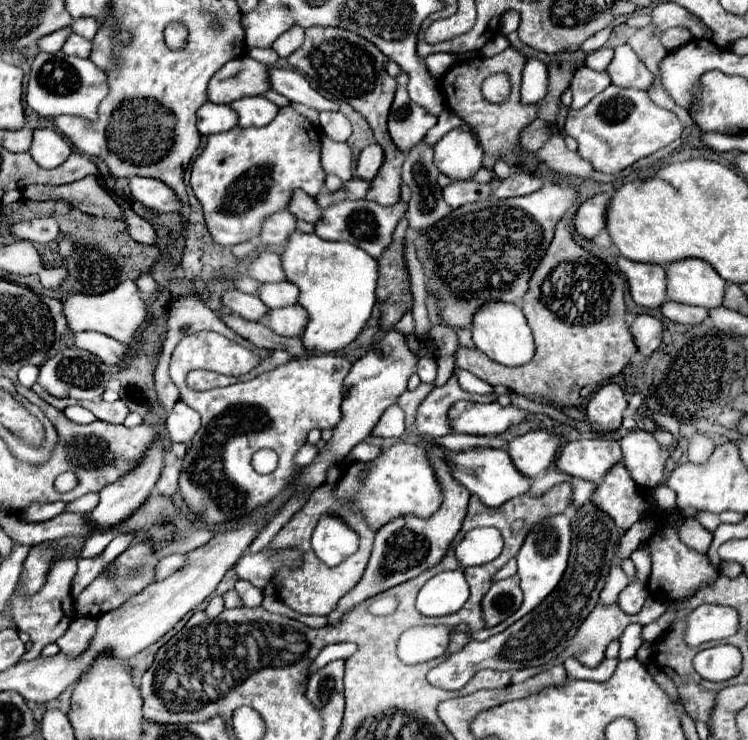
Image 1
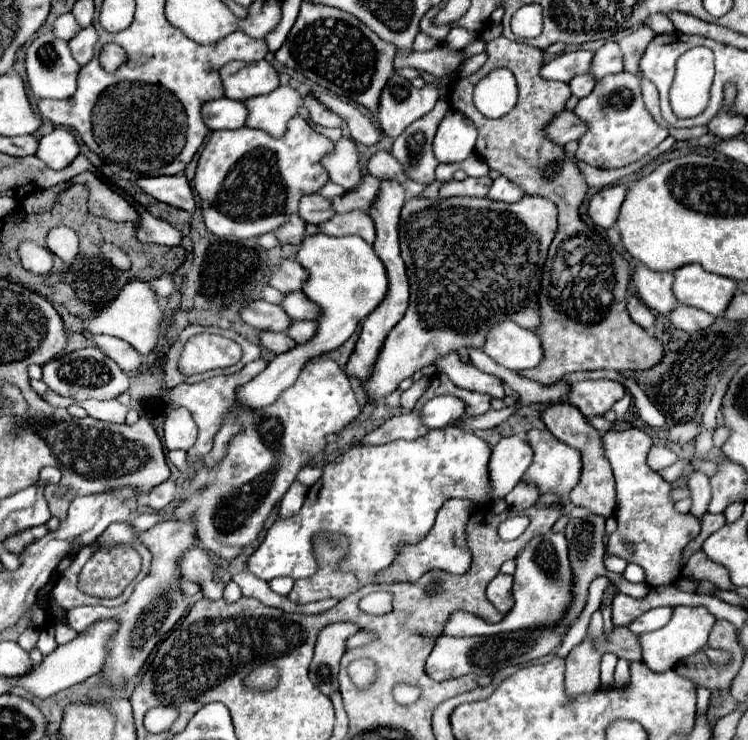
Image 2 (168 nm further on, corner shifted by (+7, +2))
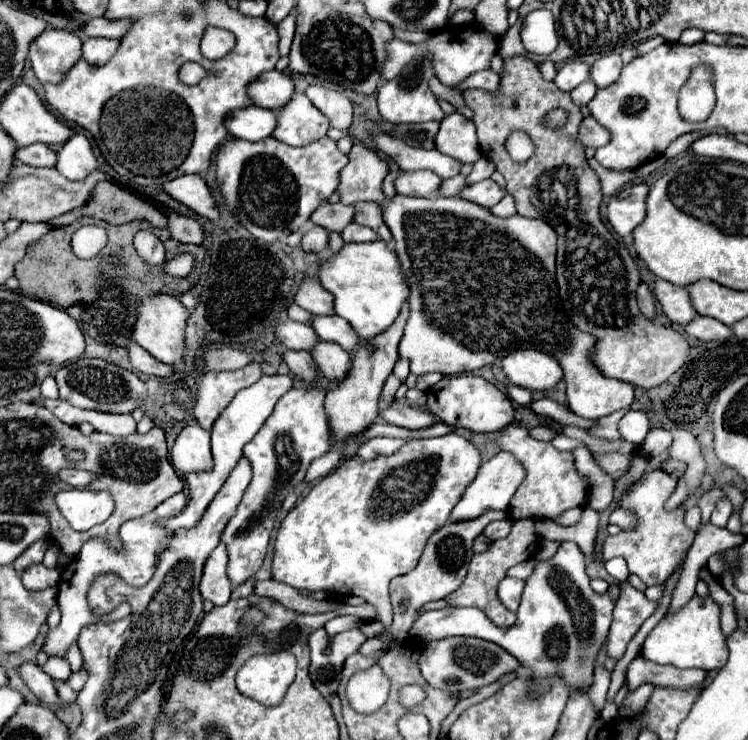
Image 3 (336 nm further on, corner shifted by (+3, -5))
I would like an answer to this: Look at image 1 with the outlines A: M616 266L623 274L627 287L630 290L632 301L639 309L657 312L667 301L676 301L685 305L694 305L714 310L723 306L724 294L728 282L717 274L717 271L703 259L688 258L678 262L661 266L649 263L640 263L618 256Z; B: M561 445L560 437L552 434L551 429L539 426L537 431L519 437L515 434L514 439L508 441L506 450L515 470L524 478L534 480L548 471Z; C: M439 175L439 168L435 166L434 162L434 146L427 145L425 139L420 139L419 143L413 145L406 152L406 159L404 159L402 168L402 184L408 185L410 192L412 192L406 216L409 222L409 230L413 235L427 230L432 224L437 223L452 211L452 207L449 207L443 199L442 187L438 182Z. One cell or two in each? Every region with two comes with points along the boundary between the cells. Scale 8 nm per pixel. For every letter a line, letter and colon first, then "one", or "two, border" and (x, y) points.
A: two, border (665, 267), (666, 292), (670, 299)
B: one
C: one

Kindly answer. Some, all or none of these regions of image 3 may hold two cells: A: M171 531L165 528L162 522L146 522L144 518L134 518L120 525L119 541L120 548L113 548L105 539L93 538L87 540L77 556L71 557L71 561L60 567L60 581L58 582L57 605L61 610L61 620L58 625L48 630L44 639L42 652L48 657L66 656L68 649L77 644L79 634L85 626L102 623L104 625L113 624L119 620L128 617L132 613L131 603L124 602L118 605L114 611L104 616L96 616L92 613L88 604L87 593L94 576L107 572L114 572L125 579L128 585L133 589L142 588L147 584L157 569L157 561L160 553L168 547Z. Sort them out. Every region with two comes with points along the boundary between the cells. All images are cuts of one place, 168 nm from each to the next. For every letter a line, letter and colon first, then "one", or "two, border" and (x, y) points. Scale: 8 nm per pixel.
A: one

